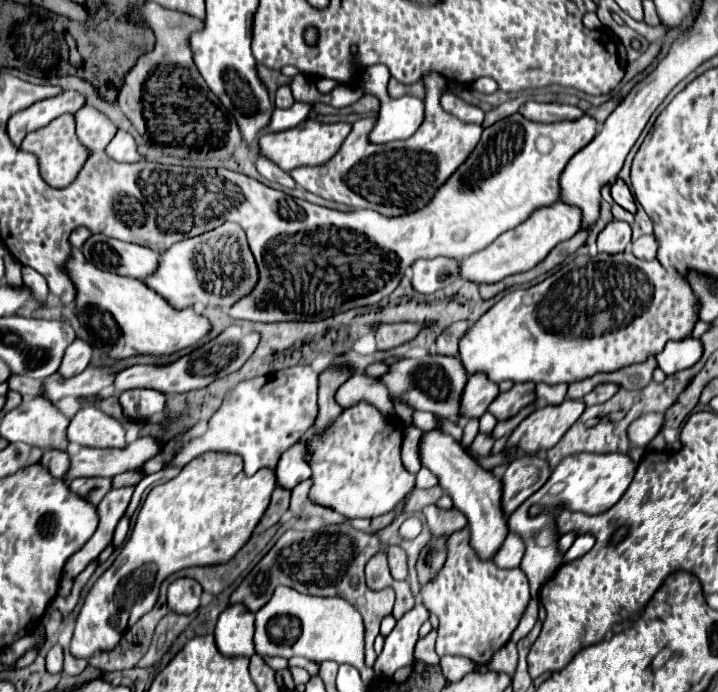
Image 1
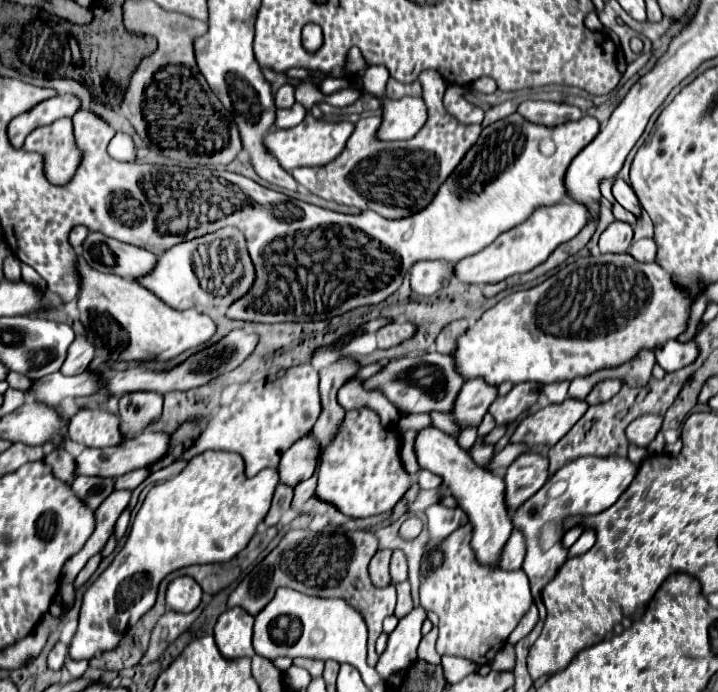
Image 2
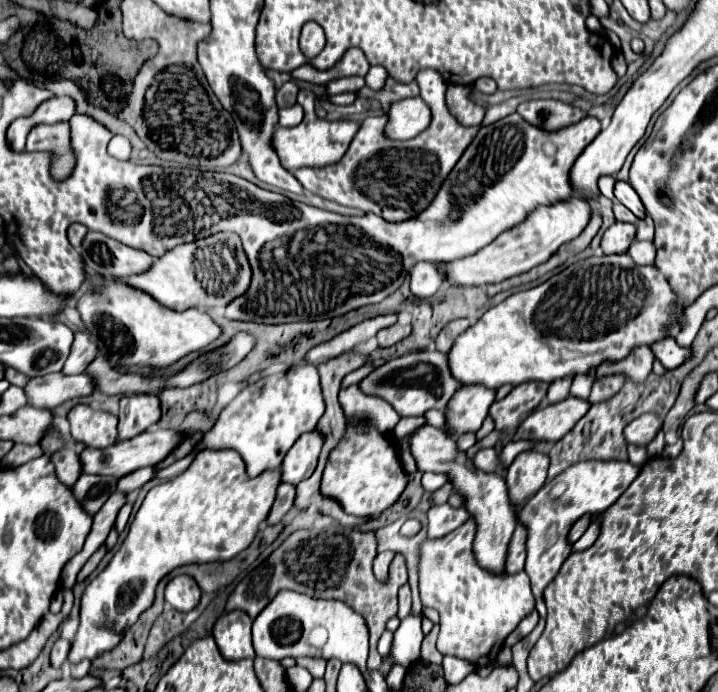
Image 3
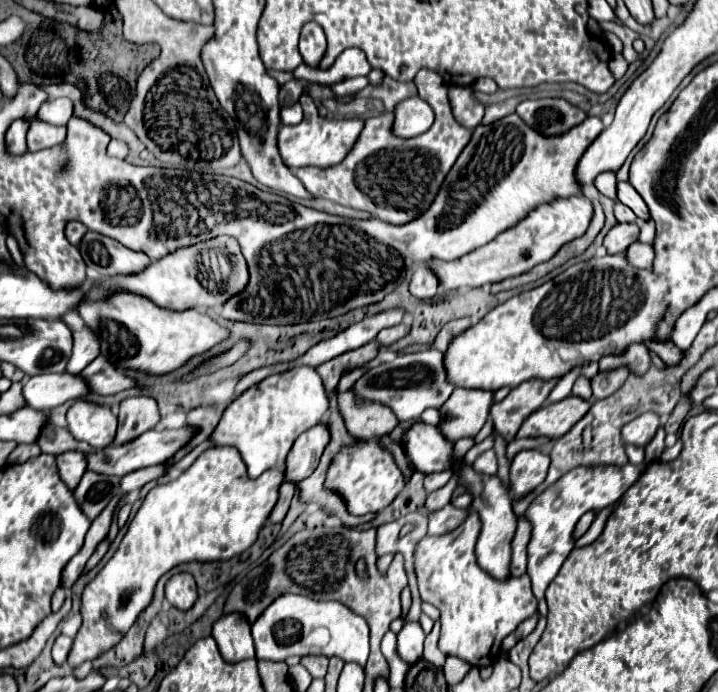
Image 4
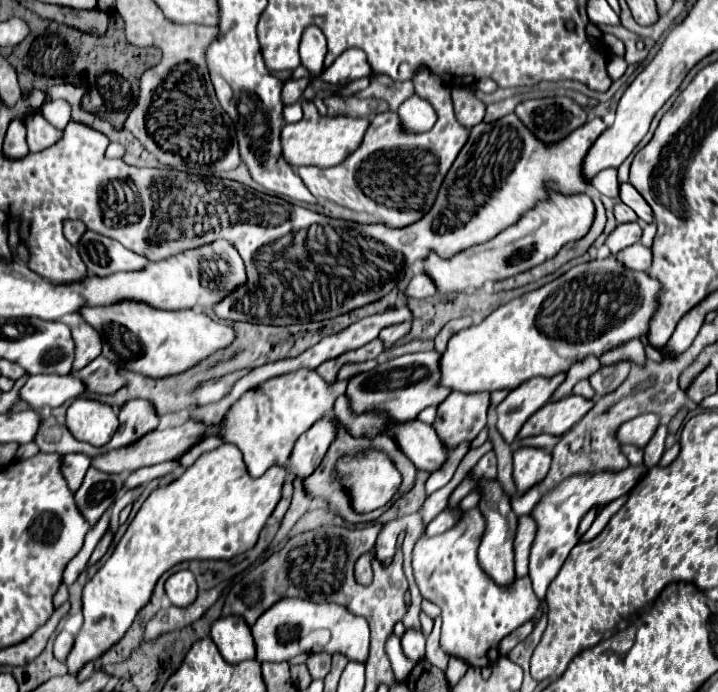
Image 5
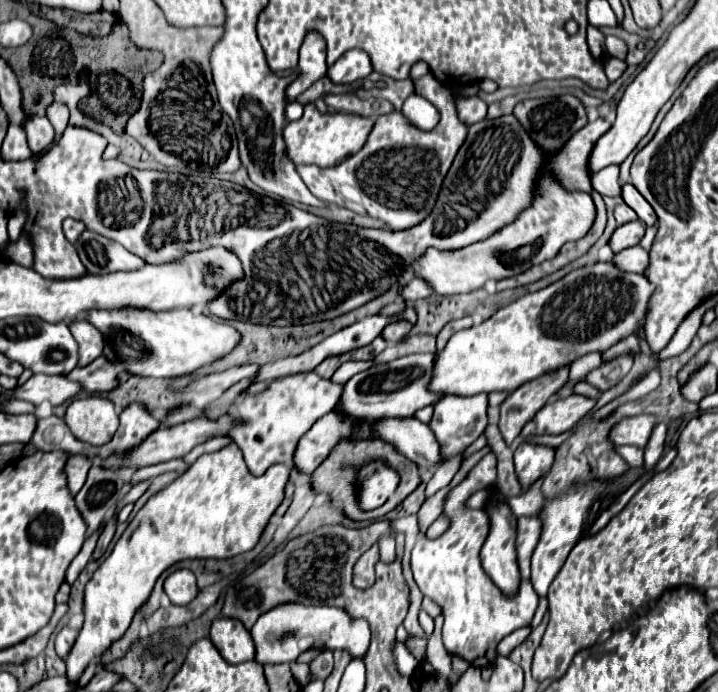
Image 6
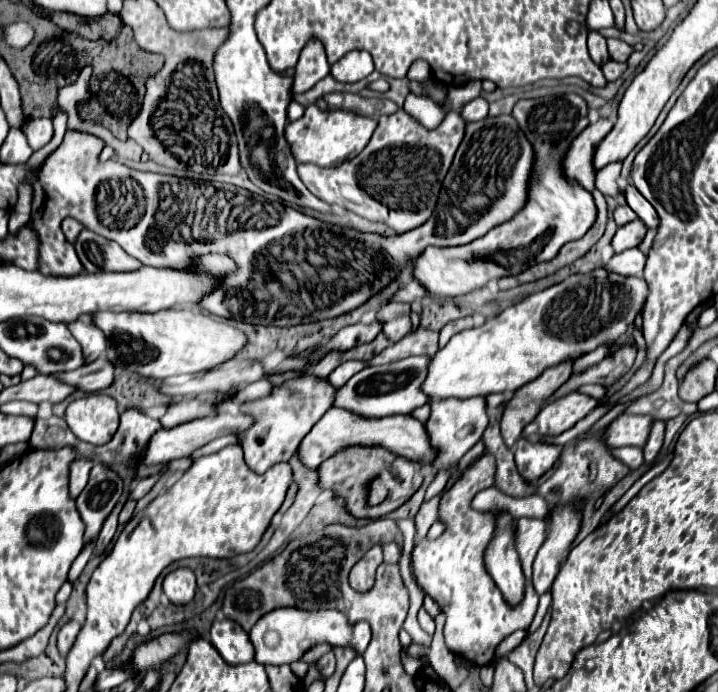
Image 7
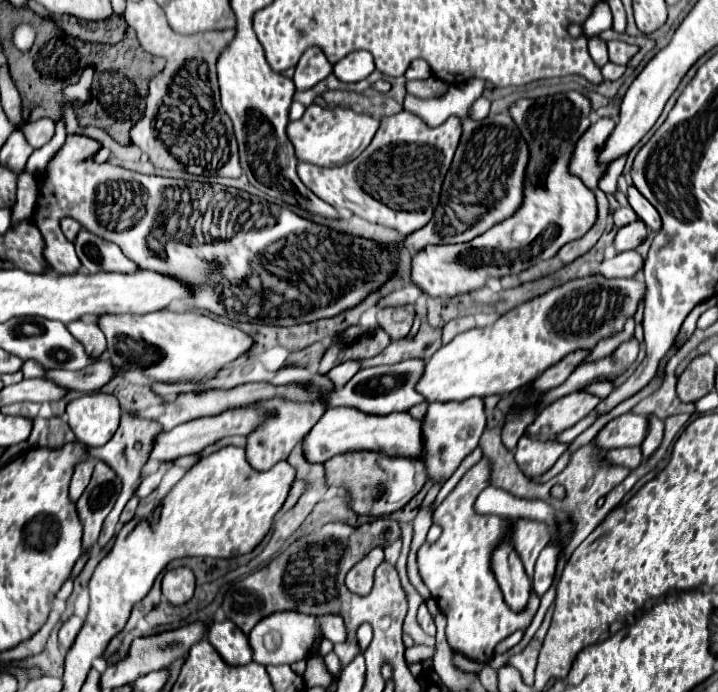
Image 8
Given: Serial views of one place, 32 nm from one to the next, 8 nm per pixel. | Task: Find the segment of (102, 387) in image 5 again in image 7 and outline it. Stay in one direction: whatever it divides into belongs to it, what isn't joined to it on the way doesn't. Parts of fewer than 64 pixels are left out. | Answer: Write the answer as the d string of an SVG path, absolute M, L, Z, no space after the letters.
M100 356L94 362L86 364L84 368L76 368L72 372L62 372L62 374L56 374L56 376L62 382L68 380L68 384L74 384L78 390L94 394L94 392L100 392L100 390L112 386L114 364L106 356Z

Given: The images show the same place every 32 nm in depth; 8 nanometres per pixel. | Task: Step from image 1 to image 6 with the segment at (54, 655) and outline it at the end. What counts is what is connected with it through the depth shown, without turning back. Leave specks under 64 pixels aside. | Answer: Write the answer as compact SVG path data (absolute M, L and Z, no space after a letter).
M62 628L58 632L58 636L56 636L56 654L60 658L66 658L68 656L68 652L70 652L74 640L76 640L76 634L78 632L76 630L70 630L70 628Z

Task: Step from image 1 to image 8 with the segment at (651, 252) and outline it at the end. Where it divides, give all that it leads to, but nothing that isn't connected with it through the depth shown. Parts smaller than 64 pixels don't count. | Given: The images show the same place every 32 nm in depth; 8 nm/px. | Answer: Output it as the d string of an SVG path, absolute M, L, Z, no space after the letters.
M628 250L628 252L620 252L610 260L604 260L596 270L592 270L592 274L600 272L606 278L608 276L622 276L622 278L632 278L638 276L642 272L644 266L644 258L636 252L636 250Z

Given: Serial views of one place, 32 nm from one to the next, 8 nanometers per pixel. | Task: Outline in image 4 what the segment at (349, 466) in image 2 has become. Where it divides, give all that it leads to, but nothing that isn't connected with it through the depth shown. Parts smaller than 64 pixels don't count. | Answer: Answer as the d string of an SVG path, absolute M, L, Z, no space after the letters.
M356 438L354 444L342 446L340 452L332 458L330 468L326 472L326 488L336 492L344 504L346 510L354 516L364 516L370 512L380 512L386 506L394 502L394 498L400 494L400 490L406 486L404 476L400 468L396 466L396 460L392 452L388 452L380 438Z

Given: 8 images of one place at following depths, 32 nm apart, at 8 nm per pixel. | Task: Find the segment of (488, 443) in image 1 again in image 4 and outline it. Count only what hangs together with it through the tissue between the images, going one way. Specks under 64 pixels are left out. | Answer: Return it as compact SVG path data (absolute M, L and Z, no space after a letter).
M486 450L486 452L482 452L482 454L476 458L474 468L476 468L478 472L482 472L482 474L490 476L497 474L498 462L494 450Z

